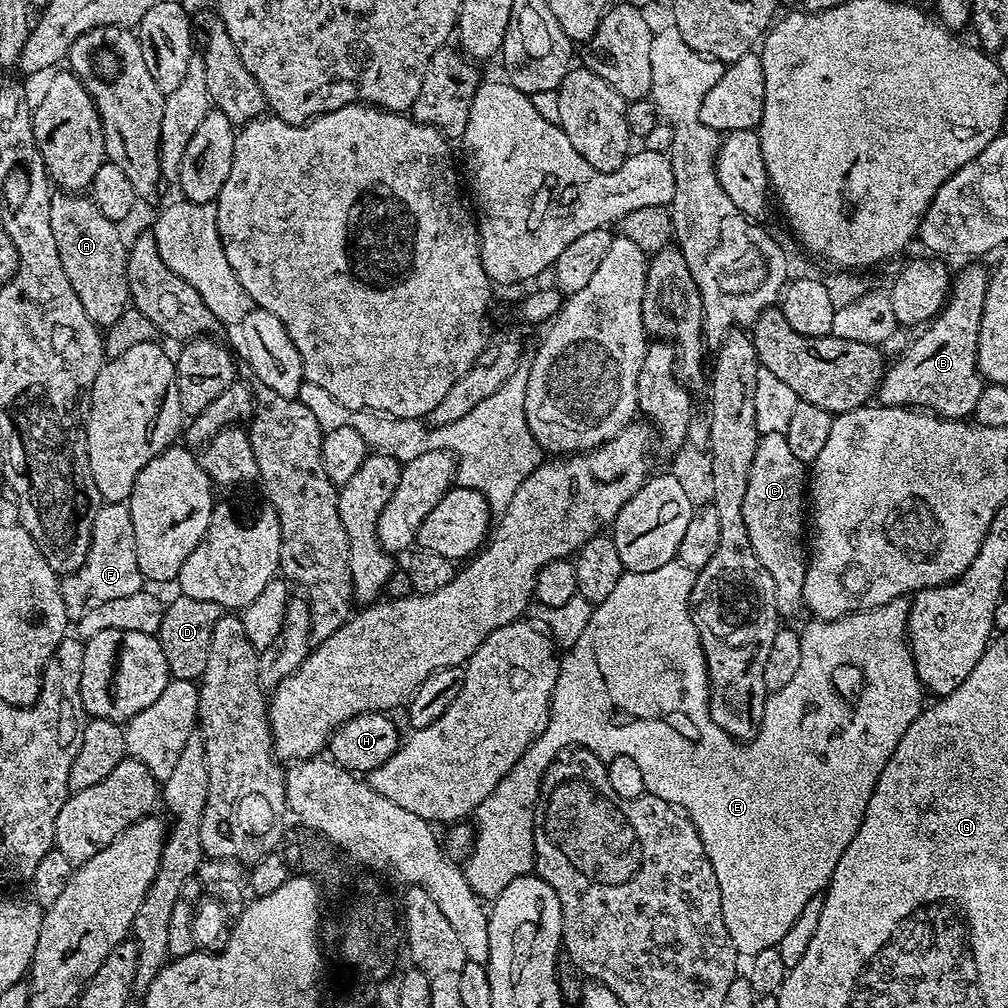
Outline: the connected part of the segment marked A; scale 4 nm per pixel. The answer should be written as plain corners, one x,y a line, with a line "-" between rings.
56,194
53,195
50,206
50,230
54,230
54,243
58,246
58,258
62,258
62,270
66,270
66,278
70,278
70,286
74,286
74,294
78,294
78,302
82,302
82,310
86,312
86,318
90,318
101,329
108,329
111,324
118,322
118,318
130,304
128,299
128,254
126,245
119,240
117,225
110,218
106,218
106,214
102,214
102,210
98,210
98,206
94,206
94,202
87,195

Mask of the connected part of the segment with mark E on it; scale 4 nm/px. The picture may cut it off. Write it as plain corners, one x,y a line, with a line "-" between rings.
679,559
666,562
666,566
658,566
658,570
649,572
624,572
614,585
614,590
592,610
590,622
586,622
586,630
578,637
578,642
563,653
560,660
560,673
552,691
552,702
548,709
548,725
546,730
532,745
514,762
514,766
494,786
494,790
477,806
474,813
474,839
472,851
463,861
462,869
466,882
480,898
495,898
514,882
514,878
529,875
534,868
532,850
532,819
536,813
536,801
540,799
540,783
558,754
577,746
585,748
593,755
607,762
613,756
634,758
638,770
642,770
645,789
651,795
662,798
673,808
684,813
691,820
702,838
702,846
708,855
710,866
714,866
714,878
718,878
718,890
722,894
722,918
726,922
726,930
741,957
751,958
767,948
779,946
786,930
798,922
798,914
802,914
806,902
810,898
821,895
832,880
834,866
838,866
838,858
850,846
850,838
858,834
858,826
862,826
862,818
866,814
866,806
870,802
870,794
874,794
874,786
886,770
886,762
890,762
890,754
894,754
894,746
902,742
902,734
910,730
914,718
922,711
920,699
926,696
920,686
920,679
914,670
912,650
908,646
908,605
907,599
901,598
886,602
880,608
872,608
868,612
855,612
837,620
809,619
805,628
799,629
802,642
802,664
798,674
790,681
790,686
782,686
782,690
771,693
765,699
764,713
758,734
753,740
737,742
720,729
718,722
710,714
708,705
708,667
704,651
700,645
700,635
692,621
692,587
696,581
696,572

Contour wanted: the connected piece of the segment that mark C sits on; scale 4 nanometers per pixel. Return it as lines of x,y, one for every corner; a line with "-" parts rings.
763,434
754,454
750,470
750,482
746,490
746,502
742,502
742,514
750,534
750,546
758,554
758,562
766,566
770,578
774,578
774,602
781,617
801,611
804,603
802,586
806,582
808,556
806,555
806,520
800,515
806,512
806,466
794,458
790,442
784,434

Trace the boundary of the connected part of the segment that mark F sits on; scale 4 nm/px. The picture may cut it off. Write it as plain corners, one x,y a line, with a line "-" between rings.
101,503
94,518
94,530
86,560
76,572
67,573
60,582
60,594
69,621
75,622
102,602
114,602
114,598
130,598
130,594
145,587
144,575
138,570
134,550
134,522
130,522
127,503

